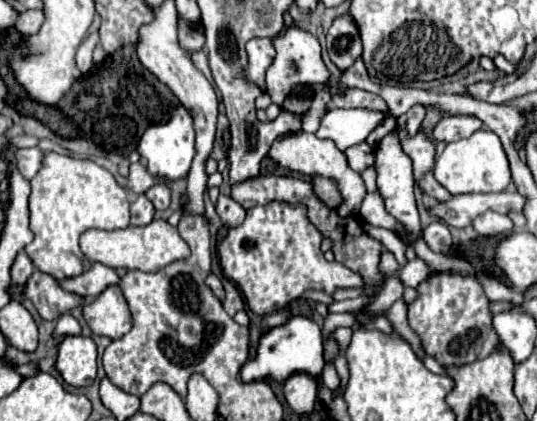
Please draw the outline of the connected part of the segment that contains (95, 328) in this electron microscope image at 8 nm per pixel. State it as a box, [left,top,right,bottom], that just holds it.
[84,285,130,339]

